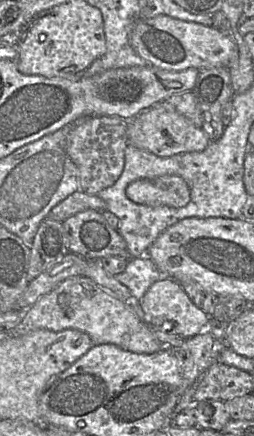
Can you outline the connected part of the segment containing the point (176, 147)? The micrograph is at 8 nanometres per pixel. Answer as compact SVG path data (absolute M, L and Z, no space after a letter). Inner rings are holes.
M163 101L143 110L129 121L127 140L128 144L149 151L158 157L203 151L210 143L208 135L201 127L196 127L185 116L176 112L172 105Z

